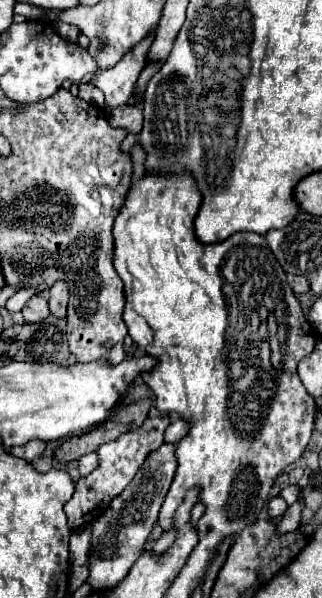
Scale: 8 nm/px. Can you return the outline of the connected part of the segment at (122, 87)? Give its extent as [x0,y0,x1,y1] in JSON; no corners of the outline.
[92,33,152,109]

